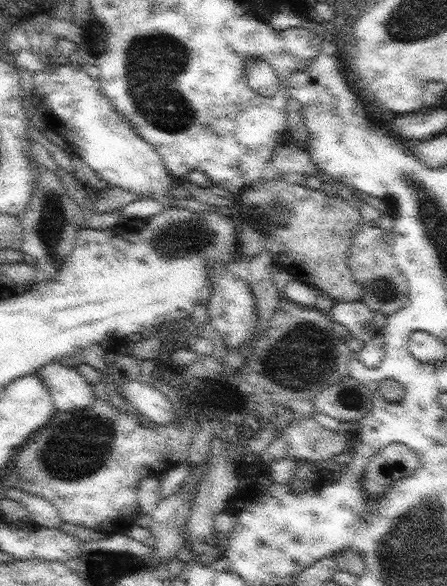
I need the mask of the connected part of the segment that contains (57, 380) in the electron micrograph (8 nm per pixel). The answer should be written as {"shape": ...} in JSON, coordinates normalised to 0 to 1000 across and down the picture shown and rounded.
{"shape":[[[114,618],[81,633],[96,647],[125,698],[181,700],[204,693],[215,677],[204,654],[163,625]]]}

